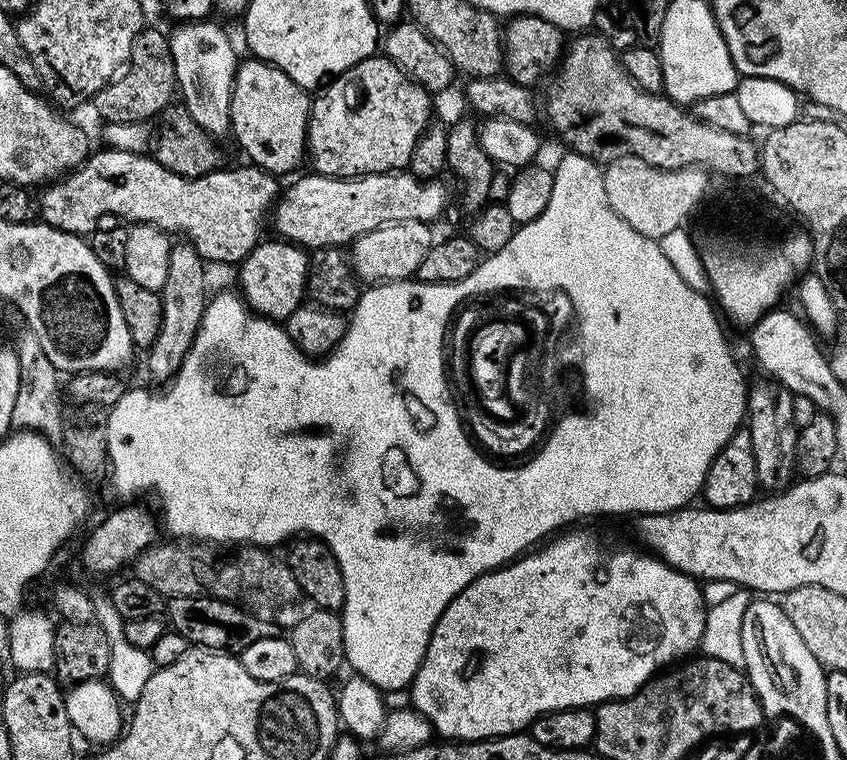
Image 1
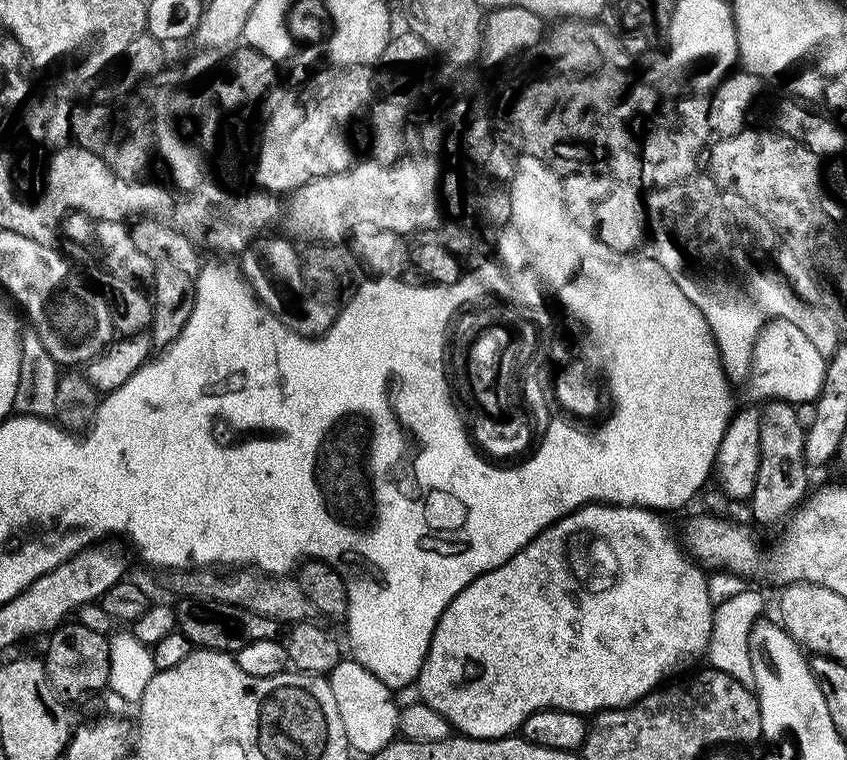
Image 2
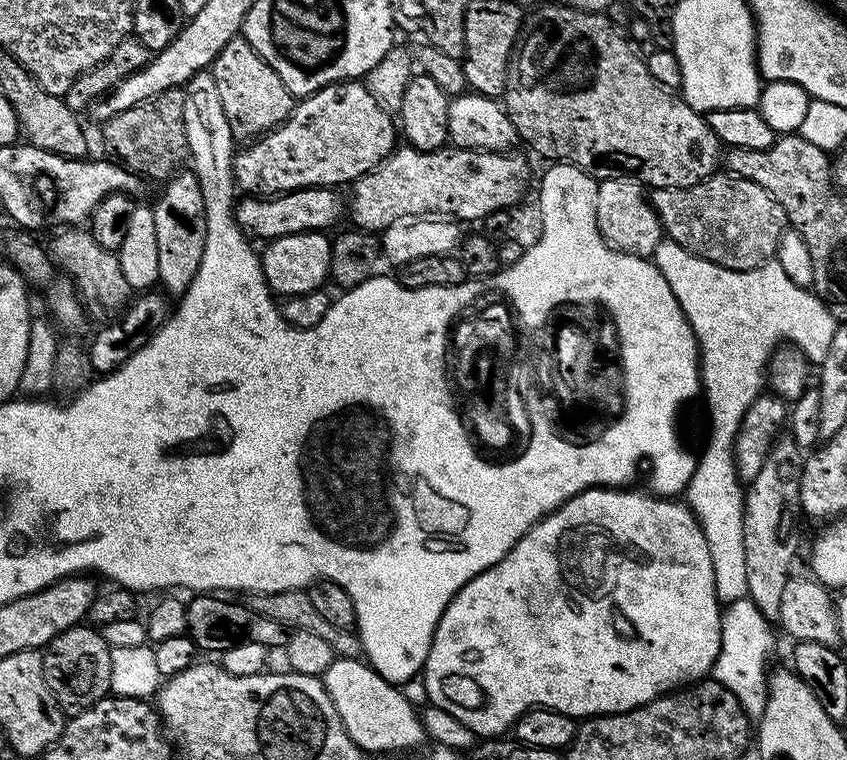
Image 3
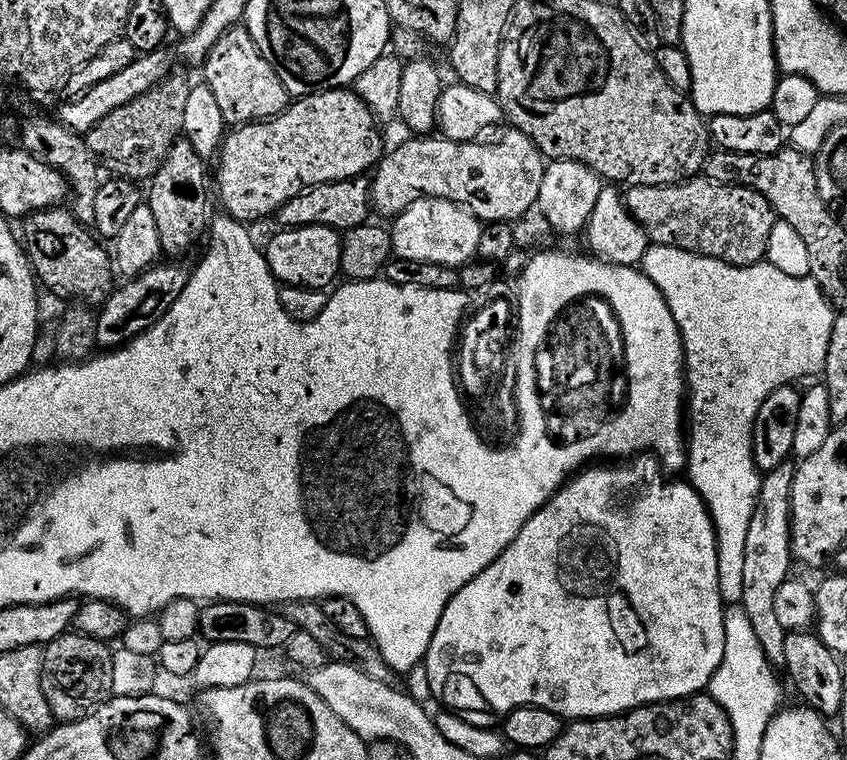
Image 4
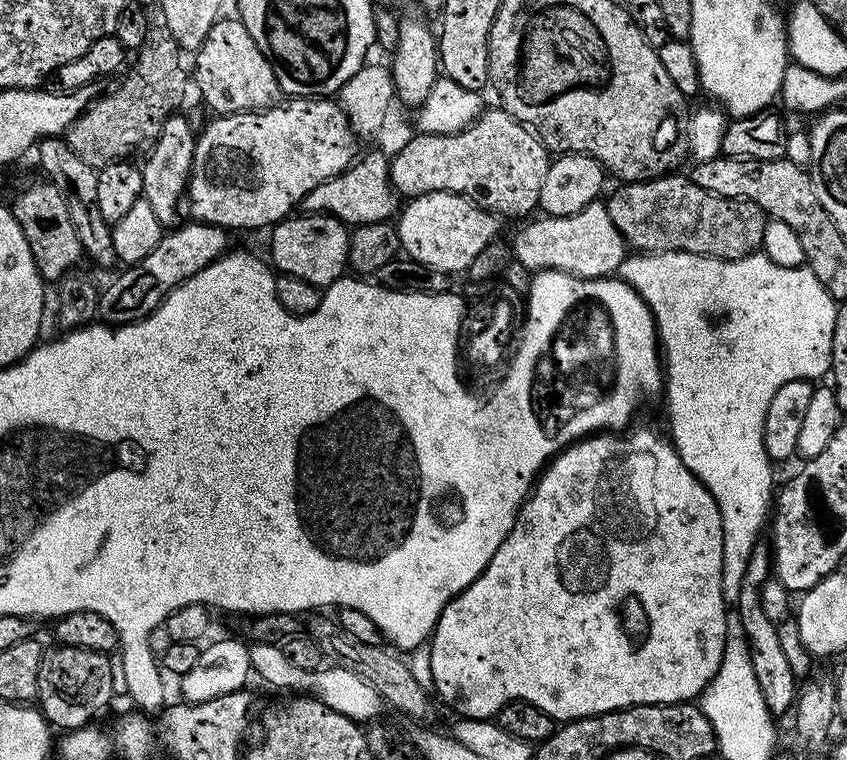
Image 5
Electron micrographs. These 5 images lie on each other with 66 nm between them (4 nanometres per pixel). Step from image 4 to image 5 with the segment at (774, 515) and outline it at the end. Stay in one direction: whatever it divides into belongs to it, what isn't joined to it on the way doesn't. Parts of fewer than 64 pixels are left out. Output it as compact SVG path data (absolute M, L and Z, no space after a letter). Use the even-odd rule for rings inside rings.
M757 542L754 546L754 552L750 554L750 562L746 566L746 578L742 578L740 599L735 601L734 608L740 617L742 630L748 639L754 676L758 678L758 684L762 686L766 706L773 714L780 714L787 708L789 711L795 705L798 695L798 678L794 674L794 670L790 670L790 662L786 662L786 654L782 651L776 629L777 621L772 620L770 614L766 614L766 610L762 606L760 591L772 575L772 553L769 545L764 542Z

